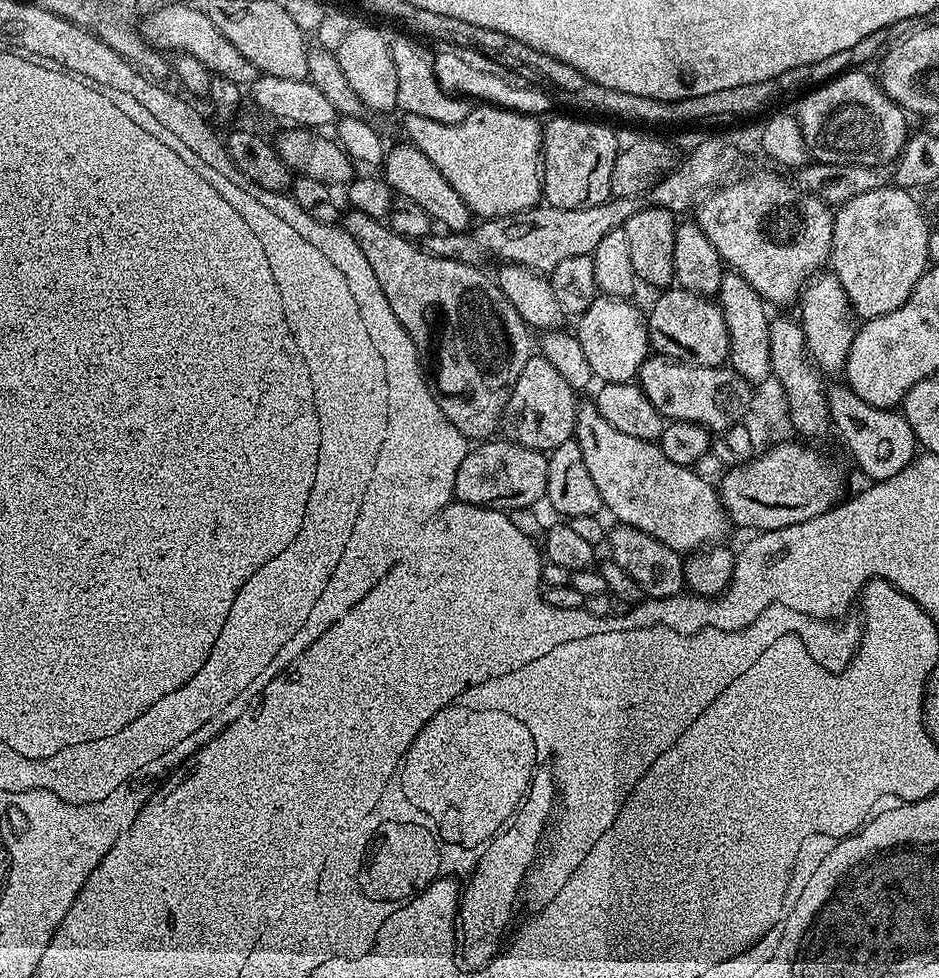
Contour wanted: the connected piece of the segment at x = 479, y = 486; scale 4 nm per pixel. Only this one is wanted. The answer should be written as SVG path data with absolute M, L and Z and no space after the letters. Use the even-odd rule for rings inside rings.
M492 438L469 447L462 466L458 466L458 474L454 478L453 497L461 504L473 504L483 508L528 508L545 499L546 466L548 458L545 453L535 452L511 440Z

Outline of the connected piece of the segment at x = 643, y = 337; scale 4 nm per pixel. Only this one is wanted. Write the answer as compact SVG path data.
M601 295L599 298L594 299L588 309L578 316L576 328L574 327L574 335L576 341L582 346L582 354L586 354L586 362L590 362L590 370L593 377L600 382L629 382L639 373L640 368L644 365L644 361L649 359L650 345L648 343L648 325L646 323L646 316L643 311L639 312L638 309L624 298L617 298L614 296Z

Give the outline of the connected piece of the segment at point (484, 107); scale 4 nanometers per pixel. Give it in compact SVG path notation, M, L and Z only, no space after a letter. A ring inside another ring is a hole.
M481 103L473 107L466 118L457 124L433 122L431 118L422 118L419 114L403 113L404 132L407 143L412 144L454 186L458 198L466 202L469 213L476 218L509 216L535 208L542 200L542 124L531 115L520 115L516 111Z

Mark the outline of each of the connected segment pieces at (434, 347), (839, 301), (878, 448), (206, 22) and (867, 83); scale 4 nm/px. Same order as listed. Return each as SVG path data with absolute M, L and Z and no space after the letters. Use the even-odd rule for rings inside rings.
M351 210L345 211L342 216L342 227L345 232L350 234L350 238L354 238L354 242L358 242L358 250L362 250L362 254L366 254L366 262L370 262L370 270L374 270L374 278L378 278L378 286L382 286L382 294L386 294L386 302L390 302L390 310L394 310L394 318L398 318L398 322L402 322L406 334L410 334L416 351L420 354L420 365L424 368L428 389L434 394L442 414L446 414L448 421L453 423L461 431L462 435L466 437L491 437L495 433L492 432L495 428L497 431L500 417L504 413L504 403L508 400L508 394L511 392L518 374L522 374L522 366L526 366L526 362L534 354L533 333L518 314L518 310L514 310L514 306L510 306L510 302L502 294L499 283L495 279L491 280L486 273L479 272L481 270L479 267L434 255L421 247L419 243L397 234L394 229L388 227L385 221L370 218L370 214L362 214Z
M820 274L805 287L799 297L800 316L798 323L804 332L804 345L817 369L843 373L848 360L848 350L856 337L857 325L852 324L854 313L852 303L846 298L838 278L831 274ZM825 275L825 276L824 276Z
M844 382L828 384L826 393L831 423L840 431L849 454L869 476L869 481L885 480L898 474L898 470L905 468L917 455L916 435L914 430L910 430L910 422L906 422L903 411L870 406L862 402L862 398L858 398L858 394L854 394Z
M191 3L188 4L168 4L165 8L158 9L149 20L147 17L142 24L144 39L153 48L165 53L174 52L173 54L198 58L212 76L230 78L230 82L239 86L251 85L258 75L256 67L246 58L242 58L242 54L238 54L238 49L230 43L230 38L226 38L222 30L218 30L218 26L214 26L214 22L206 18L206 14L202 14L200 9Z
M844 70L839 74L837 80L800 100L798 119L811 159L822 164L861 164L878 169L883 169L884 164L895 165L910 135L909 117L864 70Z

